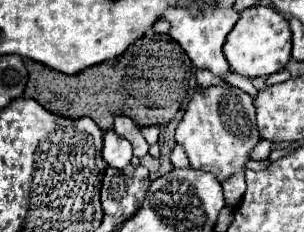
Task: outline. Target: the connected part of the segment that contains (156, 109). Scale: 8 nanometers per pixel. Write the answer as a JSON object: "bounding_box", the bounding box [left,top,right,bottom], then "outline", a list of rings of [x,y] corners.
{"bounding_box":[24,31,192,129],"outline":[[[148,31],[140,41],[132,43],[124,55],[114,61],[100,63],[76,75],[64,75],[50,67],[24,59],[30,79],[24,97],[36,99],[42,107],[64,117],[92,117],[100,129],[112,129],[114,117],[128,115],[142,125],[166,125],[180,109],[188,95],[188,81],[192,77],[192,63],[188,55],[168,35]]]}

